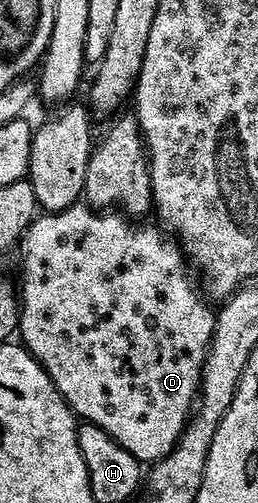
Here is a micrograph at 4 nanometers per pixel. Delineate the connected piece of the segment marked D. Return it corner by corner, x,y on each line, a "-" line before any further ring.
88,204
68,206
65,210
45,212
34,217
19,239
19,251
21,250
19,338
25,349
40,362
47,376
51,376
55,388
78,419
103,428
103,432
107,432
107,436
123,444
123,448
127,448
131,456
135,456
142,464
152,464
167,456
167,452
175,448
179,436
189,423
189,416
195,409
201,389
201,373
211,344
211,336
215,332
217,316
214,307
208,306
210,303
180,245
160,225
141,225
145,224
134,224
128,217
117,212
98,212

